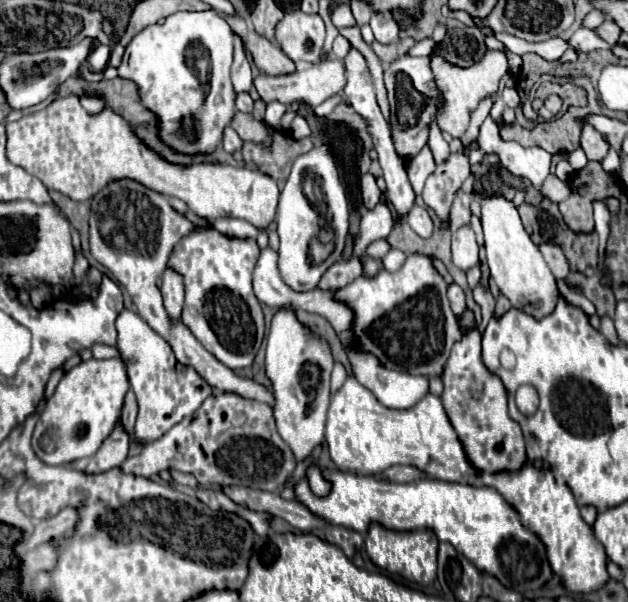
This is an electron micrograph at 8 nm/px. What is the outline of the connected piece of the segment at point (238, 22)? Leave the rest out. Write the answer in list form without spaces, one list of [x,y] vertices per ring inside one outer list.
[[[226,16],[226,20],[232,26],[232,30],[242,36],[242,40],[244,40],[246,48],[252,52],[254,64],[260,68],[260,72],[274,74],[274,76],[294,72],[294,62],[288,56],[284,56],[284,52],[276,44],[272,44],[264,36],[256,34],[244,18],[240,18],[240,16],[228,18]]]

